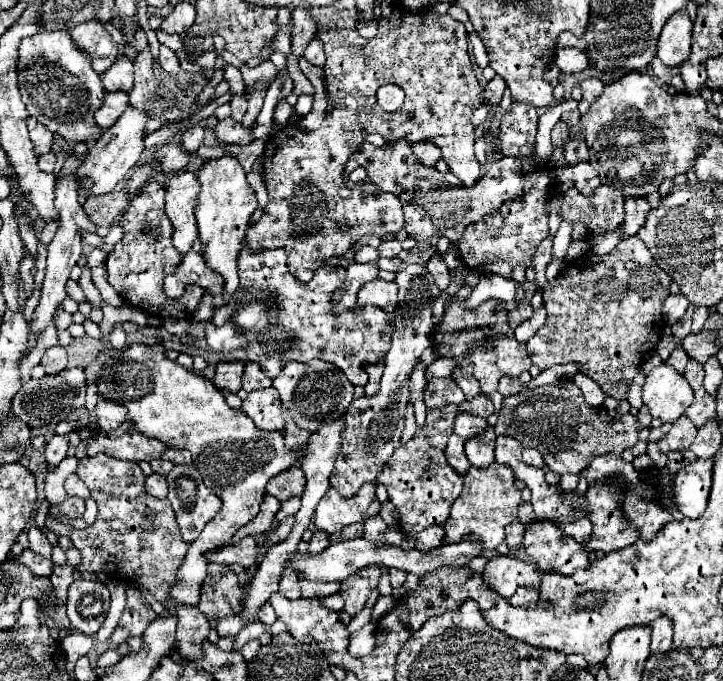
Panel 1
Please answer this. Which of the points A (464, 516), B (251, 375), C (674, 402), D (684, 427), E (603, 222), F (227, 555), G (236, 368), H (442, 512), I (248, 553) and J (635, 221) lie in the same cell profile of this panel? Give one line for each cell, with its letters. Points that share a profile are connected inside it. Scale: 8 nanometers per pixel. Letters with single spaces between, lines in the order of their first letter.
A
B
C
D
E
F I
G
H
J

